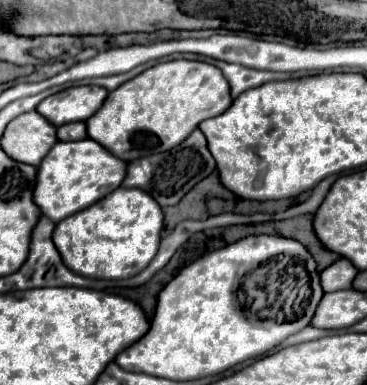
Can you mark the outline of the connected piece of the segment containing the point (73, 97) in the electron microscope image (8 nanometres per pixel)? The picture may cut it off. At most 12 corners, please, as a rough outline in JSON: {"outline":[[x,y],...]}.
{"outline":[[72,86],[36,110],[54,126],[94,116],[108,90]]}

